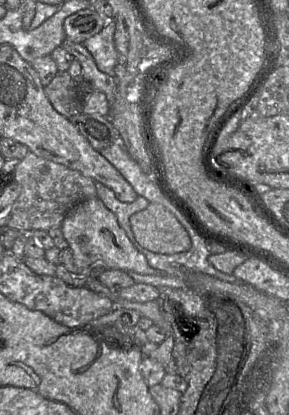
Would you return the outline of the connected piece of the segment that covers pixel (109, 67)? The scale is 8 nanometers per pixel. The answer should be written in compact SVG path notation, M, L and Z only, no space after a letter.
M107 18L105 27L99 33L82 43L93 56L98 69L110 76L115 75L114 68L118 59L114 44L115 29L115 18Z

